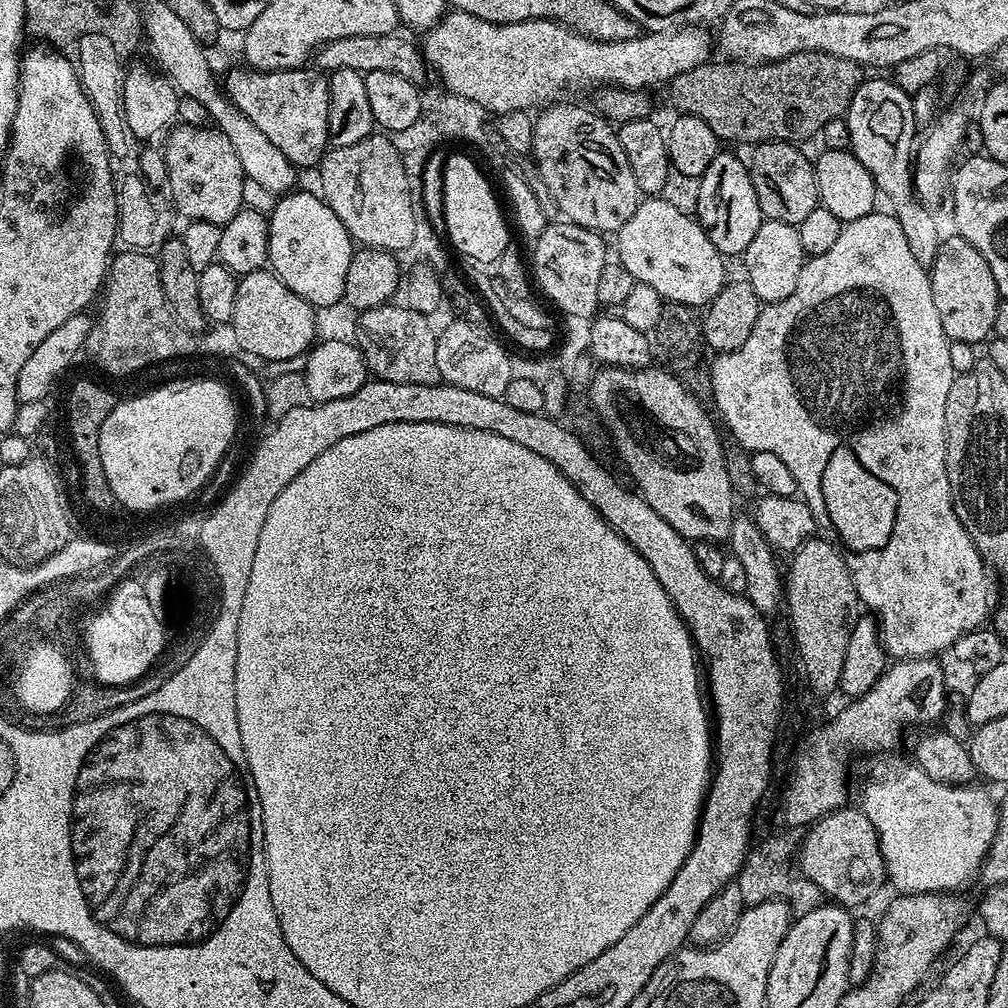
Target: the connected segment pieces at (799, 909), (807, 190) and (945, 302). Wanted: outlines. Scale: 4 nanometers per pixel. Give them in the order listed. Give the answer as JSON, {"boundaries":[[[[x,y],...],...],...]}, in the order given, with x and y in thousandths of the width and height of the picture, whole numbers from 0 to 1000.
{"boundaries":[[[[779,822],[774,827],[768,827],[743,842],[742,849],[734,861],[730,876],[736,886],[738,897],[752,898],[758,894],[780,892],[789,908],[798,908],[816,896],[817,888],[814,882],[796,867],[780,864],[780,855],[793,844],[796,833],[795,826],[789,822]]],[[[759,139],[745,148],[742,172],[746,174],[748,192],[752,192],[752,204],[759,218],[793,224],[796,216],[801,216],[804,208],[813,202],[807,156],[794,147],[797,146],[780,139]]],[[[944,232],[941,238],[934,237],[923,273],[927,305],[931,307],[931,315],[935,315],[935,327],[938,327],[941,338],[965,343],[971,342],[971,337],[979,338],[985,332],[986,312],[990,312],[994,295],[978,256],[962,240]]]]}

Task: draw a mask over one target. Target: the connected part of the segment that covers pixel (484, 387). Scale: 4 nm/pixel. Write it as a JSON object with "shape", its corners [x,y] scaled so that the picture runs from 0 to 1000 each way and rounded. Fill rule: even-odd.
{"shape":[[[452,315],[449,321],[436,326],[433,334],[435,371],[441,381],[458,383],[458,387],[470,387],[473,391],[500,394],[502,383],[508,378],[510,366],[504,349],[487,333],[484,325],[475,325],[466,319]]]}

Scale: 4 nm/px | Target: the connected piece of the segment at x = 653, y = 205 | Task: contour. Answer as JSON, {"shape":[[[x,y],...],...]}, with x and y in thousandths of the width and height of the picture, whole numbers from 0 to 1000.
{"shape":[[[639,196],[636,197],[633,208],[629,208],[629,212],[625,212],[625,220],[621,220],[614,228],[610,231],[609,238],[611,238],[611,246],[609,242],[609,250],[613,253],[613,260],[617,264],[621,264],[621,268],[625,268],[625,272],[631,278],[633,282],[640,282],[641,284],[649,284],[649,288],[653,288],[653,292],[659,295],[660,299],[669,302],[682,302],[686,304],[701,304],[705,301],[711,292],[718,287],[720,281],[720,273],[718,274],[718,262],[720,262],[719,255],[715,254],[714,249],[708,244],[708,240],[704,240],[704,236],[700,232],[698,225],[694,223],[693,218],[689,214],[682,214],[681,212],[675,211],[670,204],[665,204],[665,200],[656,198],[654,196]]]}

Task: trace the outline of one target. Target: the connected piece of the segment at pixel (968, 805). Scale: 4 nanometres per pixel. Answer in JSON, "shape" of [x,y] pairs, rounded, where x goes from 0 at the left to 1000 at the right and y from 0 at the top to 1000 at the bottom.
{"shape":[[[870,749],[861,762],[861,775],[853,786],[852,801],[863,812],[871,827],[873,849],[877,852],[877,864],[882,878],[886,877],[893,887],[902,885],[947,886],[959,873],[968,873],[976,859],[976,852],[984,842],[990,819],[989,795],[975,782],[975,777],[936,778],[927,776],[919,764],[915,764],[904,753],[895,754],[892,750]]]}

